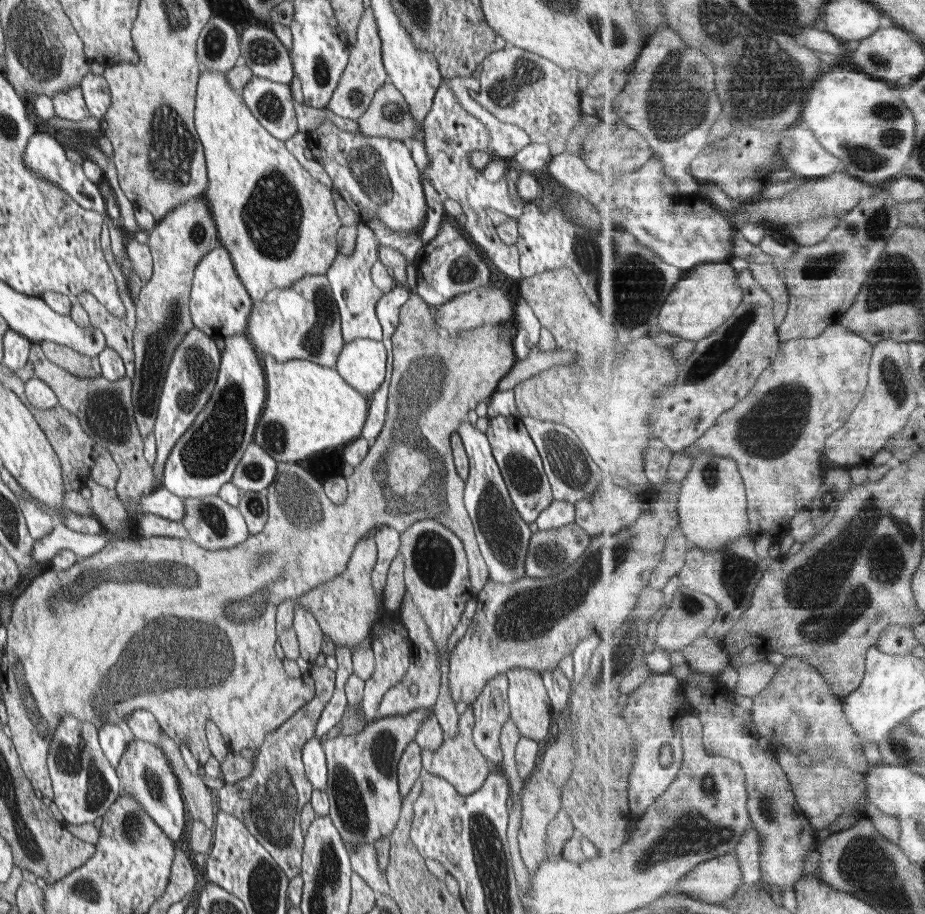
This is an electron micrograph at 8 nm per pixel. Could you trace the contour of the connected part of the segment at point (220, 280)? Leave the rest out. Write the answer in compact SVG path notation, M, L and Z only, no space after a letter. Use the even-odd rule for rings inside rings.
M219 244L208 252L195 268L189 302L194 326L214 340L244 333L253 303L246 287L238 278L230 253Z

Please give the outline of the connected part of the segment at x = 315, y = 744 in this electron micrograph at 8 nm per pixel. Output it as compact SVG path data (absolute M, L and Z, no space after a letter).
M312 737L302 749L302 760L305 773L314 789L324 790L327 788L328 769L323 740Z

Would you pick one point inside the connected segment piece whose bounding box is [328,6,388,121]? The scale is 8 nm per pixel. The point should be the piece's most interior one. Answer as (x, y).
(364, 74)

